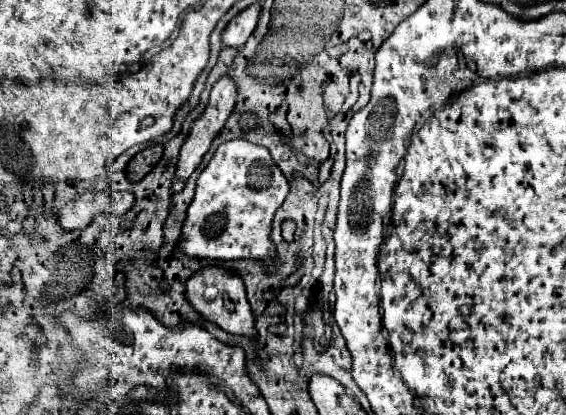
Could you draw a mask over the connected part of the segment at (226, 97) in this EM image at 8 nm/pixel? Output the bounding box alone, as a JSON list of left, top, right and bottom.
[171,77,237,193]

